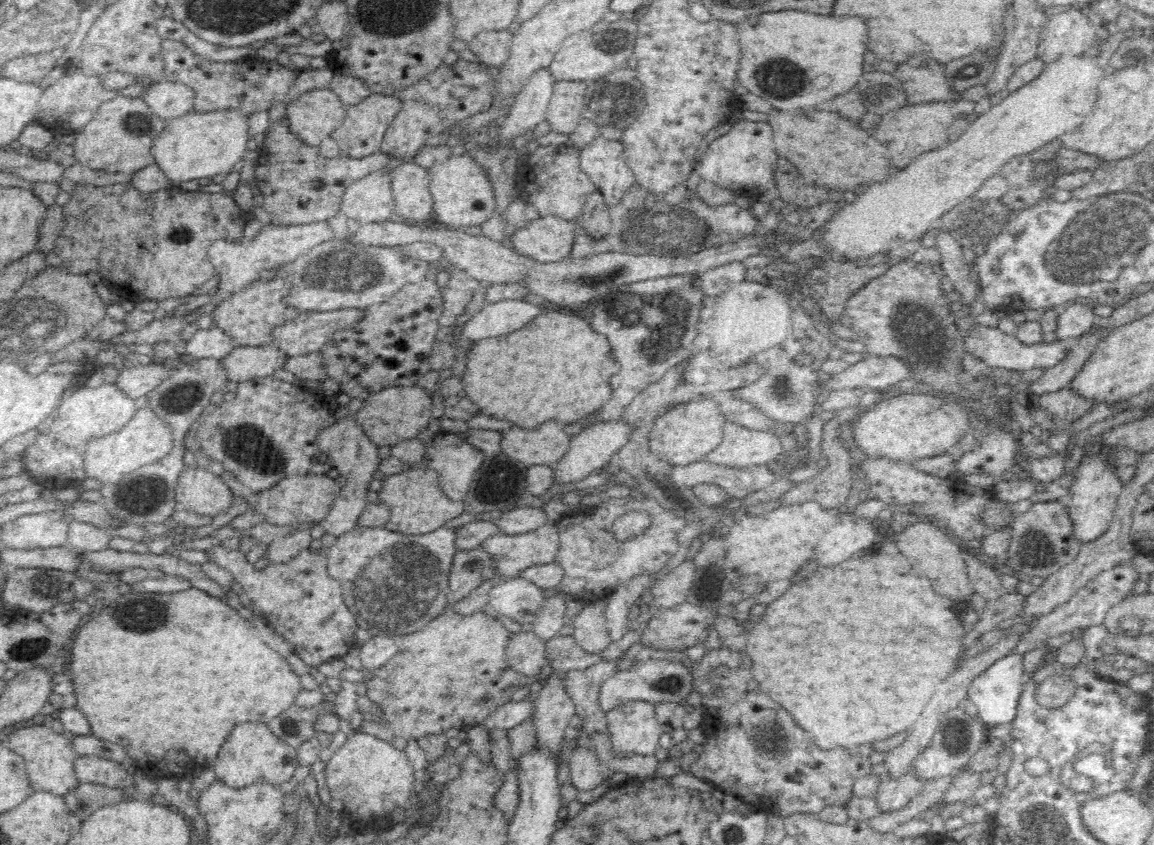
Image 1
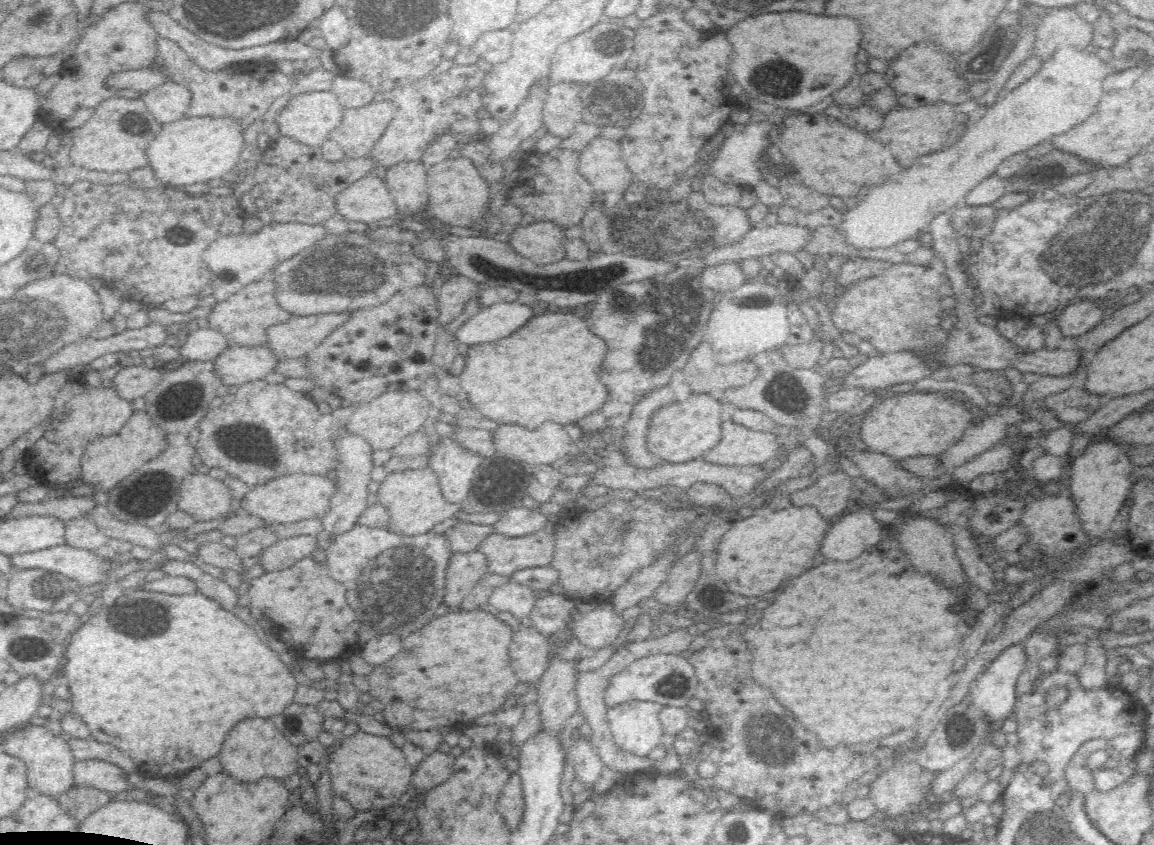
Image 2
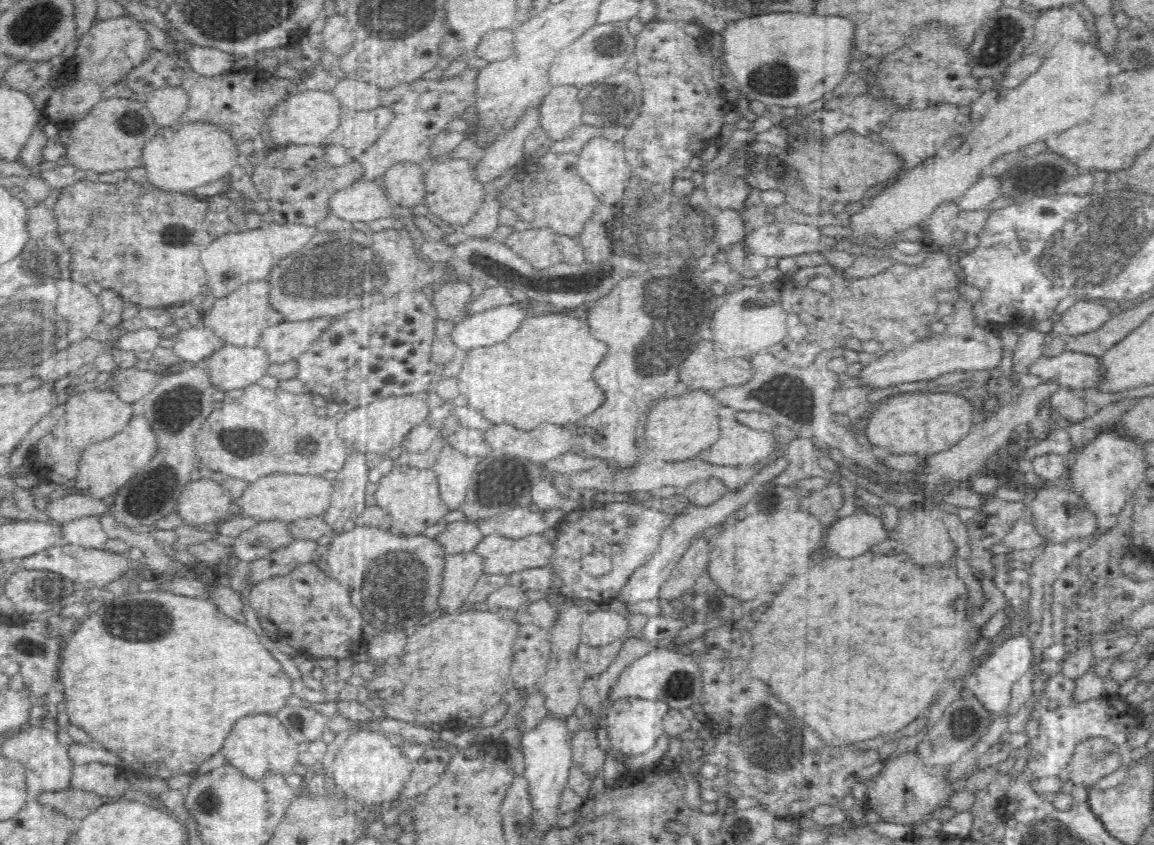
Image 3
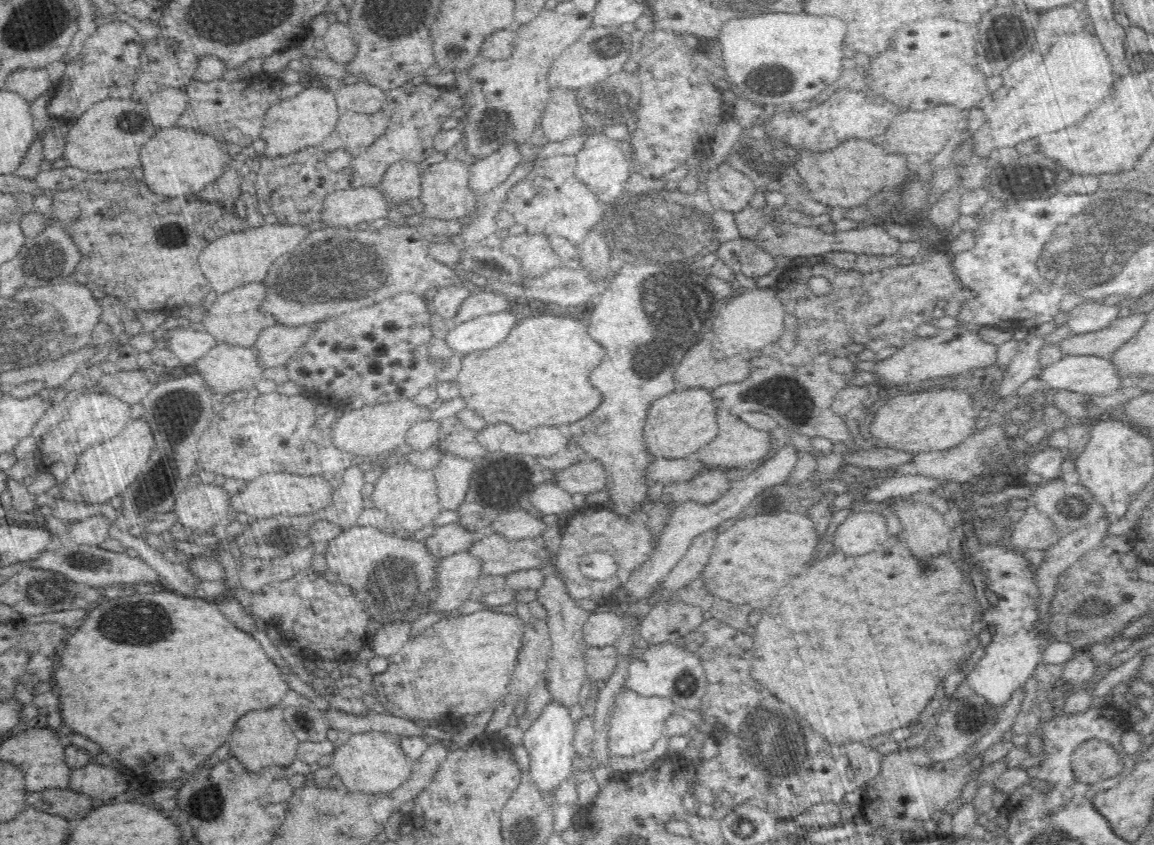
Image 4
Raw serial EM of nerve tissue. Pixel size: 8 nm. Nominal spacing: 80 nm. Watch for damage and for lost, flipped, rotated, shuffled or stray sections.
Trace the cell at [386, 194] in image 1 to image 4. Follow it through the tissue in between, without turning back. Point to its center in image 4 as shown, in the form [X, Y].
[345, 209]

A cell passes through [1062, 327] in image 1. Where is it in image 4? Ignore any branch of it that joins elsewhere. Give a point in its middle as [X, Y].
[1087, 318]

